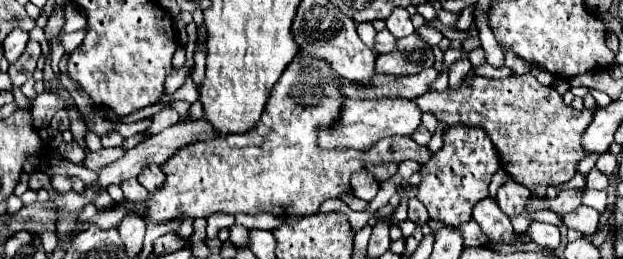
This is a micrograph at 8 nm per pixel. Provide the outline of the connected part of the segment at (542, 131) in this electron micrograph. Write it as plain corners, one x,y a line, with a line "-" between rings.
511,74
505,80
467,76
457,90
441,94
427,92
425,96
417,96
415,104
421,112
429,112
449,126
461,122
485,128
499,150
507,174
541,198
549,186
567,182
575,176
575,168
583,158
581,132
585,132
595,114
595,108
573,110
571,106
565,106
553,86
539,84
531,74

